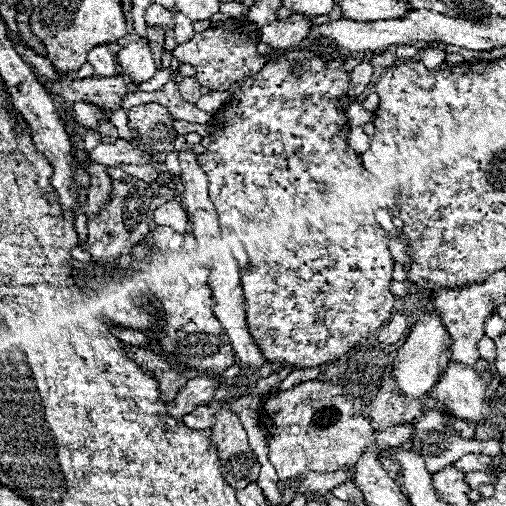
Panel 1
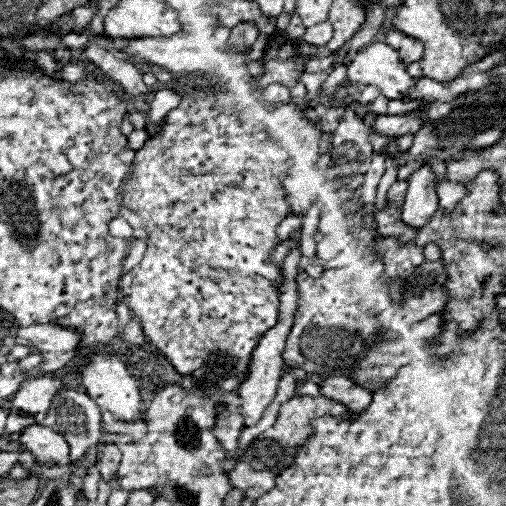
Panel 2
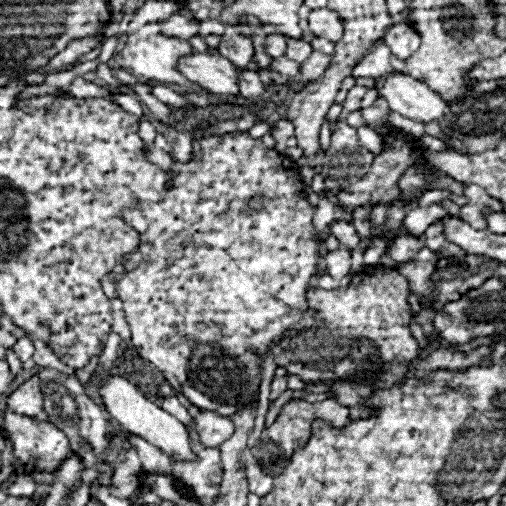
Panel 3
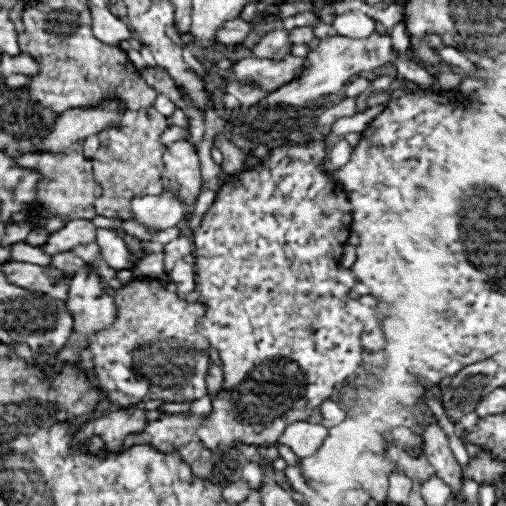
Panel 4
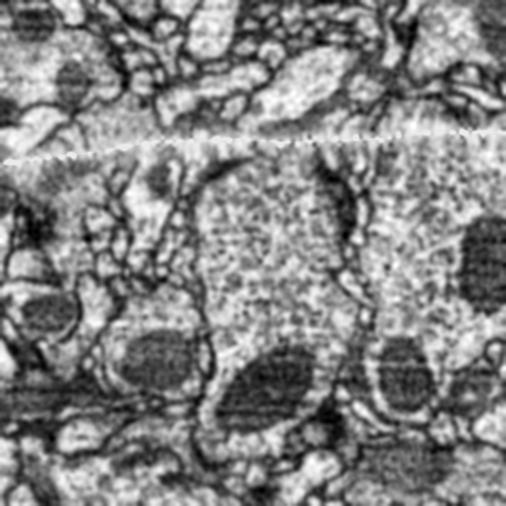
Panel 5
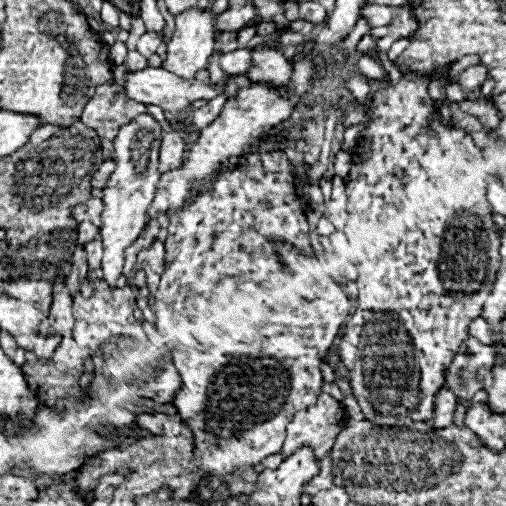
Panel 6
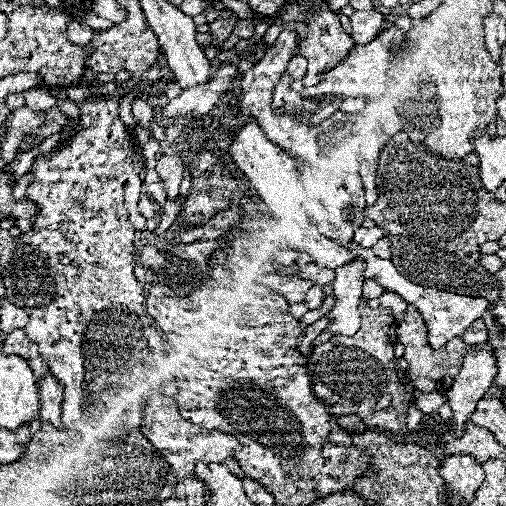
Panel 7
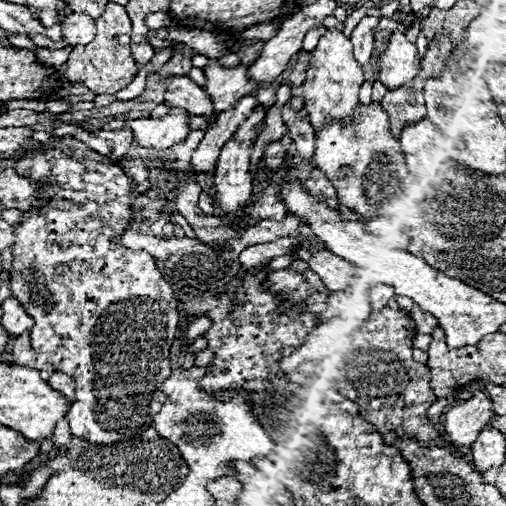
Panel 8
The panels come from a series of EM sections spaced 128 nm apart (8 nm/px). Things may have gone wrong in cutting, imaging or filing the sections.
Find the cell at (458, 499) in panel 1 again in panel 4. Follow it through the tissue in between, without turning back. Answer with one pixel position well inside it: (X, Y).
(502, 433)

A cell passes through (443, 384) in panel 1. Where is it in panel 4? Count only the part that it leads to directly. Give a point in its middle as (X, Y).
(499, 402)

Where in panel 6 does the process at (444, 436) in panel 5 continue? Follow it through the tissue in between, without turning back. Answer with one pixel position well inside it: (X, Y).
(445, 401)

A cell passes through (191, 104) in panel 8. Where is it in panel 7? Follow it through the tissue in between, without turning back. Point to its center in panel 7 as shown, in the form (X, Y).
(175, 33)

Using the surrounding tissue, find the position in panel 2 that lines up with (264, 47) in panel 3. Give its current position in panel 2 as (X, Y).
(266, 44)

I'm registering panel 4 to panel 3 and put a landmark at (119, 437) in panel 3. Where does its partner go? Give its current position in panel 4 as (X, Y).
(395, 430)

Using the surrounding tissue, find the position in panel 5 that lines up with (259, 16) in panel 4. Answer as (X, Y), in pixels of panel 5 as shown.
(259, 14)

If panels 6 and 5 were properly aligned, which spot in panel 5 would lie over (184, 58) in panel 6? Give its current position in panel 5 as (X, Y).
(199, 52)

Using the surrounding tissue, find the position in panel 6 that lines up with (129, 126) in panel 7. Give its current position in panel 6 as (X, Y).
(373, 131)

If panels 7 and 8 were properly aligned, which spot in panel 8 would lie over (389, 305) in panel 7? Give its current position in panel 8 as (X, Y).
(408, 303)

